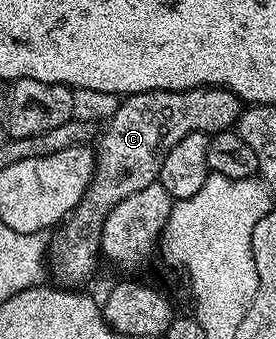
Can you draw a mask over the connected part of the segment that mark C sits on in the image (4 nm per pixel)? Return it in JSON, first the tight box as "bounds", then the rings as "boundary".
{"bounds":[48,87,244,289],"boundary":[[[193,87],[187,91],[149,91],[127,95],[119,102],[116,113],[101,128],[96,139],[94,156],[94,176],[84,193],[84,197],[76,205],[76,209],[66,216],[64,222],[53,232],[48,243],[48,271],[54,275],[59,284],[66,289],[78,289],[94,275],[98,267],[98,259],[102,255],[102,226],[108,213],[124,197],[132,197],[132,193],[140,193],[140,189],[148,189],[148,185],[158,182],[160,165],[172,149],[172,145],[184,141],[188,133],[204,133],[216,135],[220,131],[231,130],[242,115],[244,104],[238,96],[233,95],[224,87]]]}

